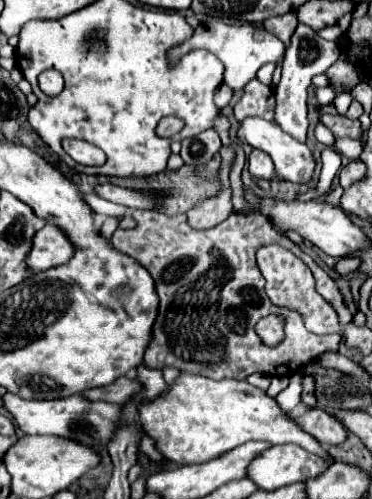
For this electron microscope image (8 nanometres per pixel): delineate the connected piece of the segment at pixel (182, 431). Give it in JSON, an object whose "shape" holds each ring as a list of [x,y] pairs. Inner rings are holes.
{"shape":[[[181,373],[181,377],[169,389],[171,391],[161,399],[139,407],[139,419],[143,429],[155,437],[157,449],[177,465],[205,463],[207,459],[215,459],[249,441],[265,441],[271,445],[295,443],[315,455],[323,455],[327,465],[335,463],[335,459],[317,439],[311,439],[311,435],[307,435],[307,431],[303,431],[291,415],[283,415],[283,411],[275,407],[273,397],[247,381],[213,381],[207,377]]]}

